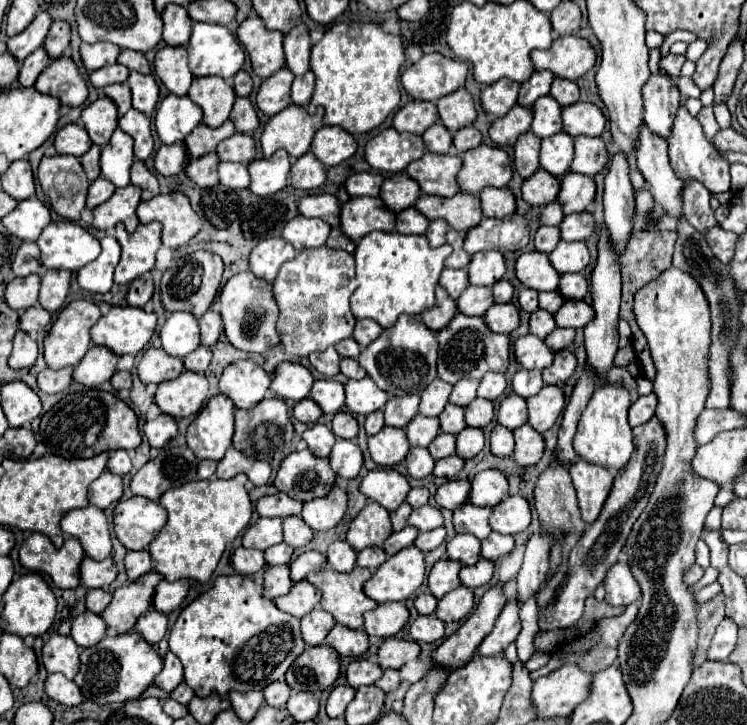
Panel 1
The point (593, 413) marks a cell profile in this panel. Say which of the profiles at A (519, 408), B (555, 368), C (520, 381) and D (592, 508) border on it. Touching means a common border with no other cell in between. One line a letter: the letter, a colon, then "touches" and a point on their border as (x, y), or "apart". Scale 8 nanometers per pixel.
A: apart
B: apart
C: apart
D: touches (596, 464)

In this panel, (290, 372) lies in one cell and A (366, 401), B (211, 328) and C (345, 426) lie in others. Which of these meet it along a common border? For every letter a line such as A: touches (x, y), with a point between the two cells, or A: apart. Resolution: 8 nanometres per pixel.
A: apart
B: apart
C: apart

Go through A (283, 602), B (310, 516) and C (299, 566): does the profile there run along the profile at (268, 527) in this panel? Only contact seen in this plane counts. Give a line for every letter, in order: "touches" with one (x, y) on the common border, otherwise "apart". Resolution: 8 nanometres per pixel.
A: apart
B: apart
C: apart

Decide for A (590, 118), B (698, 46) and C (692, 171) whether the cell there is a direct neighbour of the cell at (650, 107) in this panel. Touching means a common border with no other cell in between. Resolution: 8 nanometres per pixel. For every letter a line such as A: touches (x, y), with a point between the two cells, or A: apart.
A: apart
B: apart
C: touches (673, 120)

